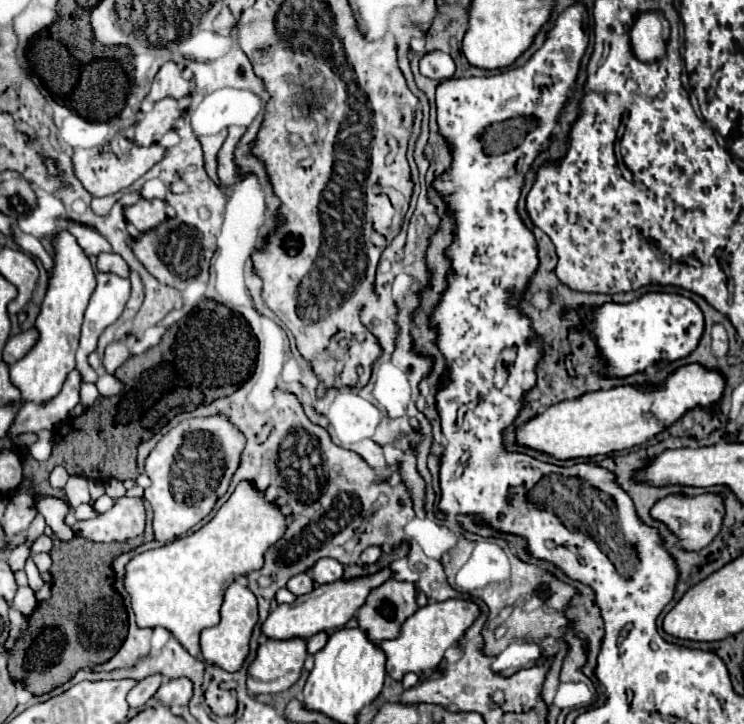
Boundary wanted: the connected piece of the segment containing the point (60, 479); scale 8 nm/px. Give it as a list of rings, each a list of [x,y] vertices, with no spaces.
[[[56,466],[52,470],[52,474],[50,474],[50,484],[52,484],[52,488],[64,488],[66,482],[68,482],[68,478],[70,478],[68,472],[62,466]]]

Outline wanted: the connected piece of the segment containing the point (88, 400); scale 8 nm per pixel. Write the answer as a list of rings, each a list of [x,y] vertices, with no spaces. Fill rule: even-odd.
[[[82,384],[82,388],[80,388],[80,404],[82,406],[92,406],[98,396],[100,394],[98,394],[94,384]]]

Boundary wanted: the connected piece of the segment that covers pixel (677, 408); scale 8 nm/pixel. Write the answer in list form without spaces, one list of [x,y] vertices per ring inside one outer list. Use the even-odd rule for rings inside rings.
[[[688,364],[668,376],[662,388],[648,386],[640,390],[634,386],[618,386],[554,404],[516,428],[516,444],[538,450],[556,460],[604,456],[644,444],[694,406],[712,408],[722,392],[724,376],[720,372],[704,370],[700,364]]]

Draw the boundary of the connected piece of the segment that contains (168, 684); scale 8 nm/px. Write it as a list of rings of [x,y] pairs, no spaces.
[[[176,678],[176,680],[164,680],[154,698],[172,708],[172,706],[186,706],[192,698],[192,682],[188,678]]]

